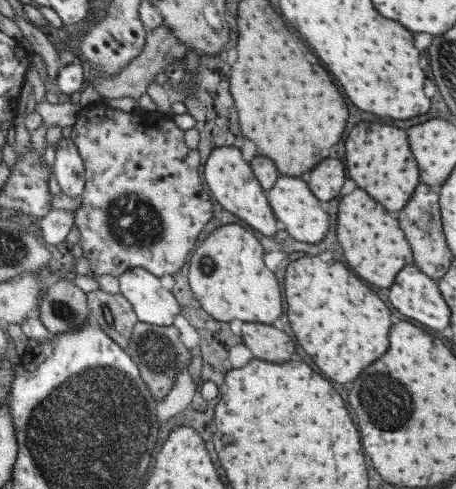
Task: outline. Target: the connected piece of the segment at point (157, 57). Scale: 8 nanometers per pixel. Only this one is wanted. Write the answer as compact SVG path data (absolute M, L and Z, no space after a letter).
M158 26L145 31L145 43L142 50L124 68L121 68L114 77L100 77L99 79L86 80L91 84L98 97L137 99L143 94L144 89L152 82L152 78L166 68L170 61L179 60L186 51L185 46L173 35L168 28Z

